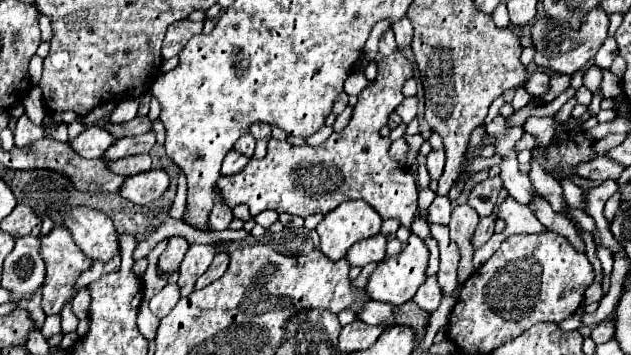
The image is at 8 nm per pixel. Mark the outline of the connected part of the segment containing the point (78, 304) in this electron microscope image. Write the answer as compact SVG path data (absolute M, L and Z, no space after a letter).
M87 286L85 288L81 288L81 292L73 298L73 302L71 302L71 308L73 308L73 314L79 318L79 320L83 320L83 318L87 318L89 316L89 306L91 306L91 296L89 296L91 292L87 290Z

